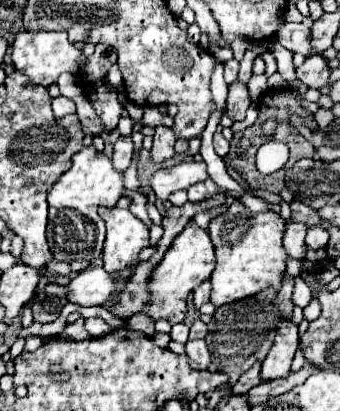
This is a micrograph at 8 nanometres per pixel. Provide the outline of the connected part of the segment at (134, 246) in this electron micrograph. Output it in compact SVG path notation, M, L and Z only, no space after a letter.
M100 207L100 217L106 223L104 269L120 273L138 261L138 253L150 245L148 227L128 209Z

